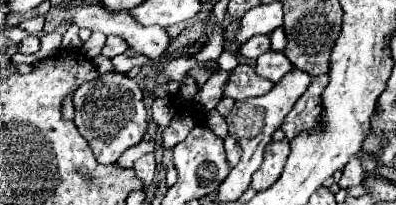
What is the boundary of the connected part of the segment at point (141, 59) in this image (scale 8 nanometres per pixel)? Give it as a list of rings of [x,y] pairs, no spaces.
[[[125,53],[117,55],[111,60],[114,65],[115,71],[119,73],[125,73],[135,66],[155,63],[155,61],[149,59],[144,55],[132,57],[132,56],[127,56]]]

